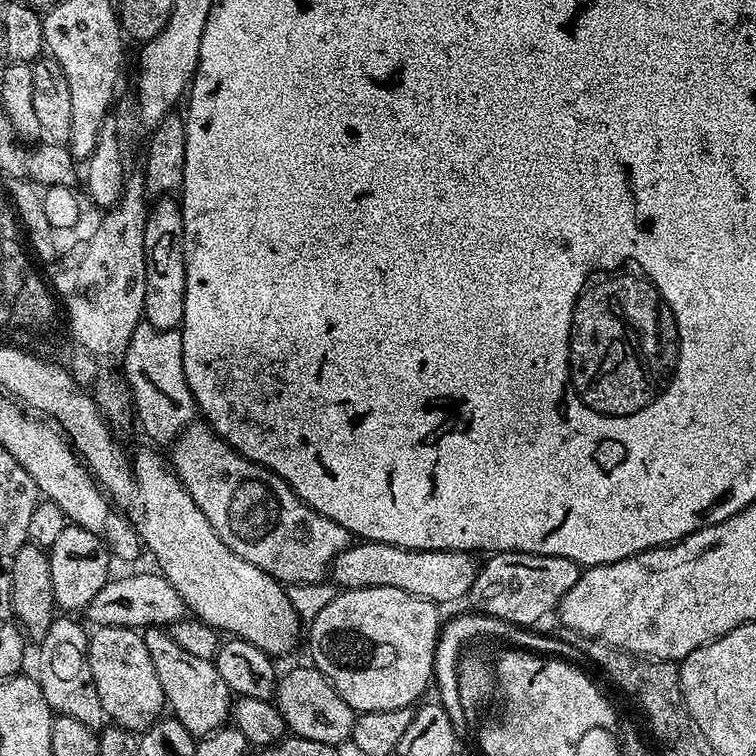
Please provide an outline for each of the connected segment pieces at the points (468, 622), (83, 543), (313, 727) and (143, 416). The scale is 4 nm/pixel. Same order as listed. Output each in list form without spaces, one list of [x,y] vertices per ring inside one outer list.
[[[475,610],[467,611],[464,614],[458,615],[457,618],[445,619],[443,621],[438,646],[435,648],[435,670],[433,672],[434,688],[438,690],[439,696],[437,697],[439,703],[443,705],[448,715],[450,715],[451,724],[454,726],[455,736],[458,740],[464,740],[464,737],[468,734],[468,728],[470,728],[470,722],[466,718],[460,703],[457,678],[460,656],[468,643],[479,641],[476,640],[478,638],[496,638],[504,640],[510,643],[507,645],[520,650],[534,651],[548,656],[559,656],[567,660],[577,659],[576,656],[578,654],[577,648],[564,640],[538,634],[536,630],[506,622],[505,619],[494,618],[493,615],[486,615]]]
[[[69,523],[62,530],[62,534],[58,534],[54,546],[47,549],[47,553],[50,562],[50,582],[54,590],[57,609],[64,611],[65,608],[68,611],[65,613],[68,614],[75,613],[72,612],[75,608],[87,609],[94,594],[98,594],[98,590],[102,590],[102,586],[106,586],[110,579],[110,573],[108,573],[110,553],[104,541],[90,534],[90,530]]]
[[[315,666],[307,667],[292,668],[285,676],[283,673],[279,677],[274,703],[280,709],[289,733],[310,738],[314,742],[343,745],[343,740],[345,743],[351,737],[357,713],[352,711],[351,706]]]
[[[141,322],[130,338],[130,346],[124,351],[123,364],[122,376],[128,381],[128,389],[132,392],[135,419],[154,443],[171,445],[198,412],[182,366],[182,338],[179,331],[158,330]]]

